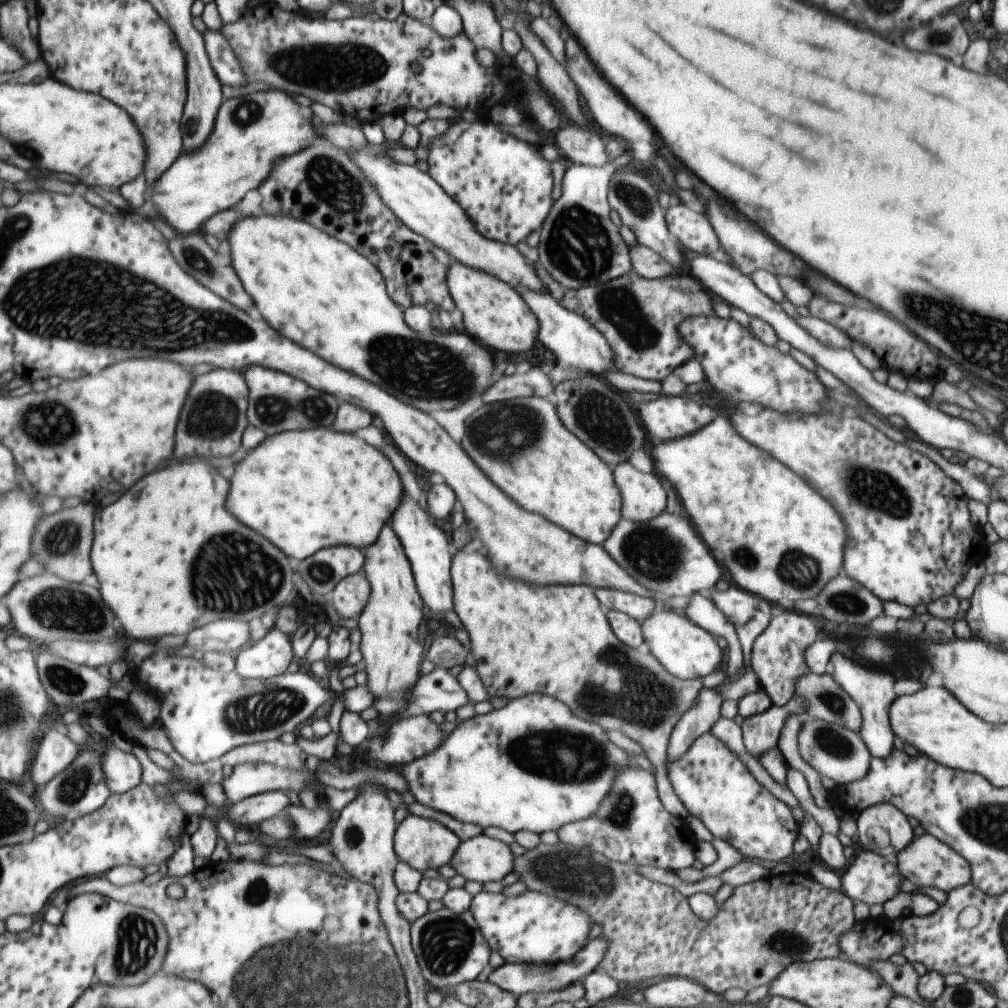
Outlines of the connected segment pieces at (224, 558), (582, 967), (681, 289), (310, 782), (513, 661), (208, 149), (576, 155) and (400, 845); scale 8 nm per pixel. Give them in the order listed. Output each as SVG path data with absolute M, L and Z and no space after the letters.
M203 460L173 464L143 478L119 502L97 510L92 564L101 580L103 600L111 606L127 635L156 641L167 635L188 635L225 619L256 623L263 614L295 598L295 574L289 558L267 538L243 526L227 508L229 482Z
M597 936L590 940L575 953L573 957L565 962L559 962L559 964L507 964L502 963L501 966L495 968L488 974L488 981L491 984L495 984L501 988L501 990L510 992L515 998L521 996L521 994L527 994L527 992L553 992L553 990L563 990L567 988L569 984L577 982L577 980L583 980L589 974L593 968L597 968L603 954L607 952L607 940L603 940L601 936Z
M631 269L627 274L601 284L563 291L560 303L565 310L586 318L602 333L615 352L613 364L618 371L655 382L660 382L675 367L693 358L693 348L677 334L677 326L689 316L714 316L709 294L684 271L677 271L667 278L647 280Z
M308 756L308 760L305 761L305 768L297 770L297 768L288 766L277 766L272 763L245 763L239 764L233 768L231 775L221 782L221 786L225 788L227 792L227 798L232 804L239 804L246 798L254 797L256 794L261 794L267 791L283 791L293 790L295 793L305 792L305 790L311 790L317 794L319 798L319 804L323 810L329 812L335 812L329 802L327 802L327 792L325 792L325 786L321 786L321 779L324 779L324 773L322 777L319 777L319 766L321 766L321 759L317 756Z
M463 549L453 552L451 582L454 598L452 610L467 632L469 650L474 659L473 667L489 699L504 696L507 700L515 700L529 692L549 694L559 698L559 702L567 702L567 706L571 706L579 718L595 722L604 730L617 730L625 734L642 747L645 757L651 762L655 770L658 798L664 809L677 818L683 819L688 815L667 780L665 758L670 734L683 712L691 708L691 700L701 690L701 678L679 679L667 671L649 651L642 653L637 648L627 648L626 643L619 644L620 640L613 636L605 614L597 604L594 589L590 586L525 584L521 580L497 574L487 556L476 549L473 552Z
M281 89L225 100L217 116L217 128L203 150L185 152L179 162L165 172L157 180L157 186L153 184L149 188L151 202L157 206L157 215L163 216L173 228L185 234L195 232L207 218L237 206L251 190L259 188L271 174L277 158L285 154L293 156L309 148L305 144L309 138L322 139L313 108L300 106Z
M563 126L555 132L555 148L570 164L602 167L607 162L603 142L593 130L581 126Z
M408 814L399 824L398 832L395 833L395 854L398 854L402 863L421 873L427 868L439 868L443 864L449 864L459 843L459 838L439 822Z

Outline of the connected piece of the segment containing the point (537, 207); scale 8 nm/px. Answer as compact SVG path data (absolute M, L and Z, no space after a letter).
M451 122L447 132L433 138L427 148L425 168L427 174L434 178L459 206L463 206L463 212L471 222L475 222L475 230L483 234L485 238L491 238L495 242L503 242L509 246L517 246L529 236L529 232L538 230L553 204L551 190L553 190L553 176L549 162L544 160L533 144L527 144L523 140L517 140L515 136L501 132L491 122Z

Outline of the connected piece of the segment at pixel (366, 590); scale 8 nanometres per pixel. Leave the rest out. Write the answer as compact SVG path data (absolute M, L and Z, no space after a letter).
M362 571L344 578L331 593L331 603L343 618L359 616L370 601L370 583Z

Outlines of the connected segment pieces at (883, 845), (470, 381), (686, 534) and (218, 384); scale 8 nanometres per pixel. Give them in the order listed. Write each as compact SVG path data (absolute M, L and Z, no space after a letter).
M878 804L860 811L856 819L856 833L861 848L883 855L891 862L896 862L895 857L913 838L907 818L892 804Z
M245 216L229 232L229 244L231 244L235 272L239 274L239 278L247 286L247 292L251 294L251 298L255 298L257 310L271 322L271 326L275 326L277 330L283 330L283 334L287 334L289 338L295 338L301 346L307 346L307 348L315 350L317 354L323 354L323 358L351 370L353 374L359 374L361 378L367 378L375 384L385 384L383 388L387 390L387 394L399 398L401 402L407 402L409 406L419 406L419 410L431 414L431 412L439 412L439 410L453 410L453 408L461 406L465 400L477 398L487 388L487 380L493 374L493 364L491 364L491 356L477 344L477 341L471 340L469 336L465 336L461 332L431 329L427 333L419 333L411 330L403 319L402 308L397 306L390 295L386 293L385 282L377 267L346 242L315 228L310 222L297 220L293 216Z
M673 513L658 514L657 518L645 522L621 518L602 547L643 588L665 596L701 592L713 588L717 580L721 580L718 560L711 554L710 548L695 536L685 518Z
M219 369L199 376L191 388L191 394L187 397L183 407L183 418L179 420L179 442L175 456L236 456L235 452L242 451L242 438L245 430L251 426L247 420L250 405L249 388L245 382L245 372L233 372L233 370Z

